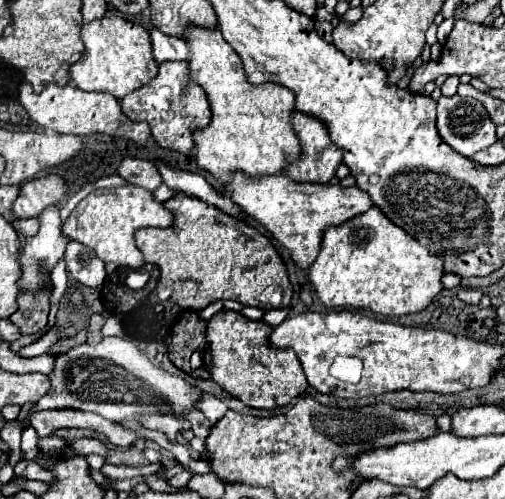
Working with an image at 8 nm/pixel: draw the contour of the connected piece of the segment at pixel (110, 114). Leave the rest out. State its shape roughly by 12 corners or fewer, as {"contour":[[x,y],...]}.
{"contour":[[24,82],[20,102],[60,134],[108,134],[146,148],[150,126],[110,94]]}

